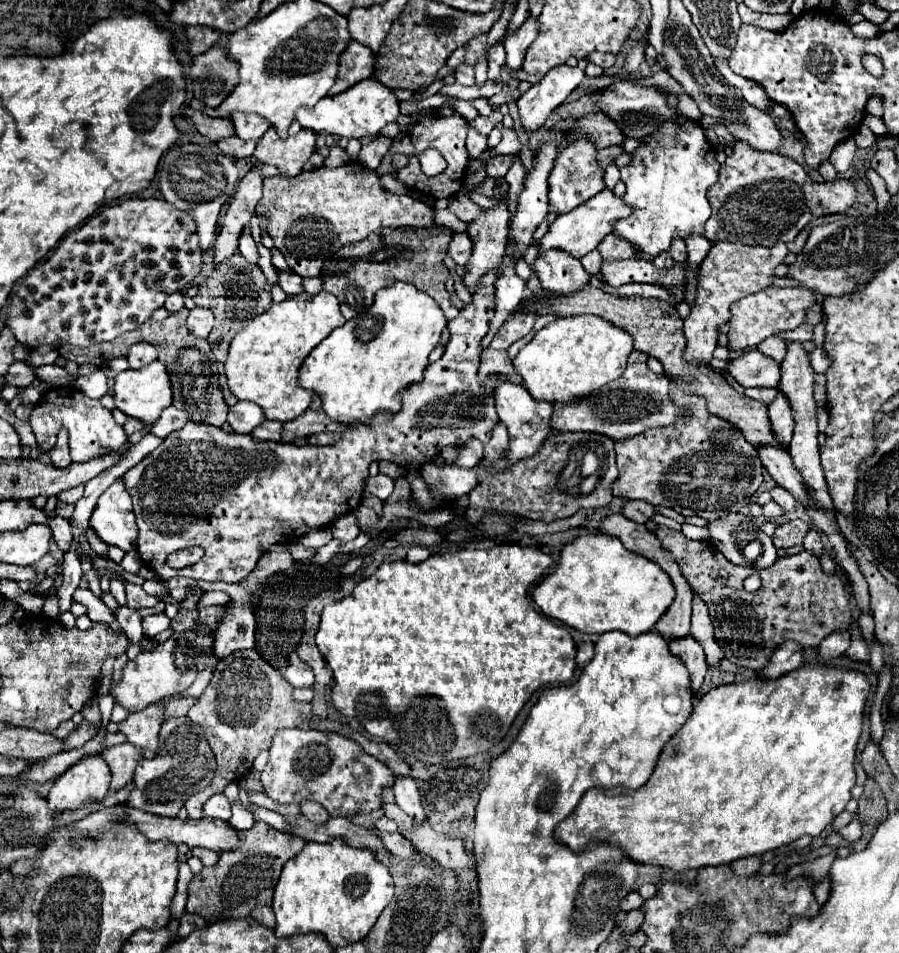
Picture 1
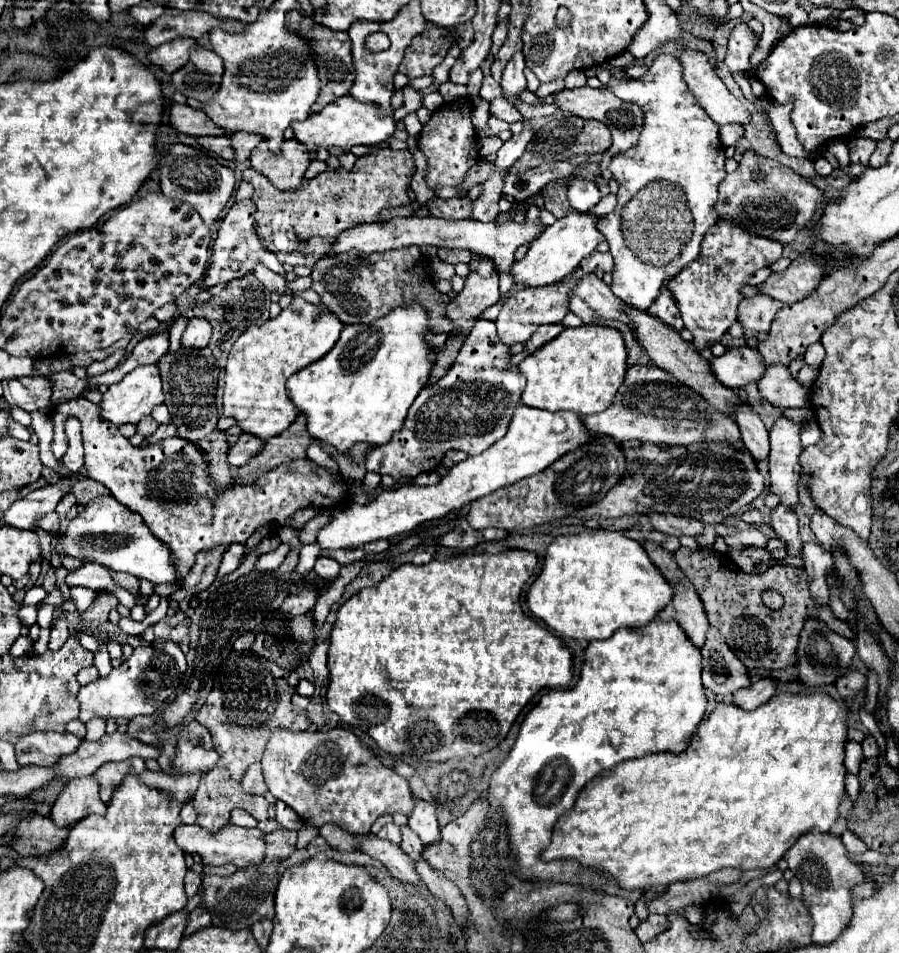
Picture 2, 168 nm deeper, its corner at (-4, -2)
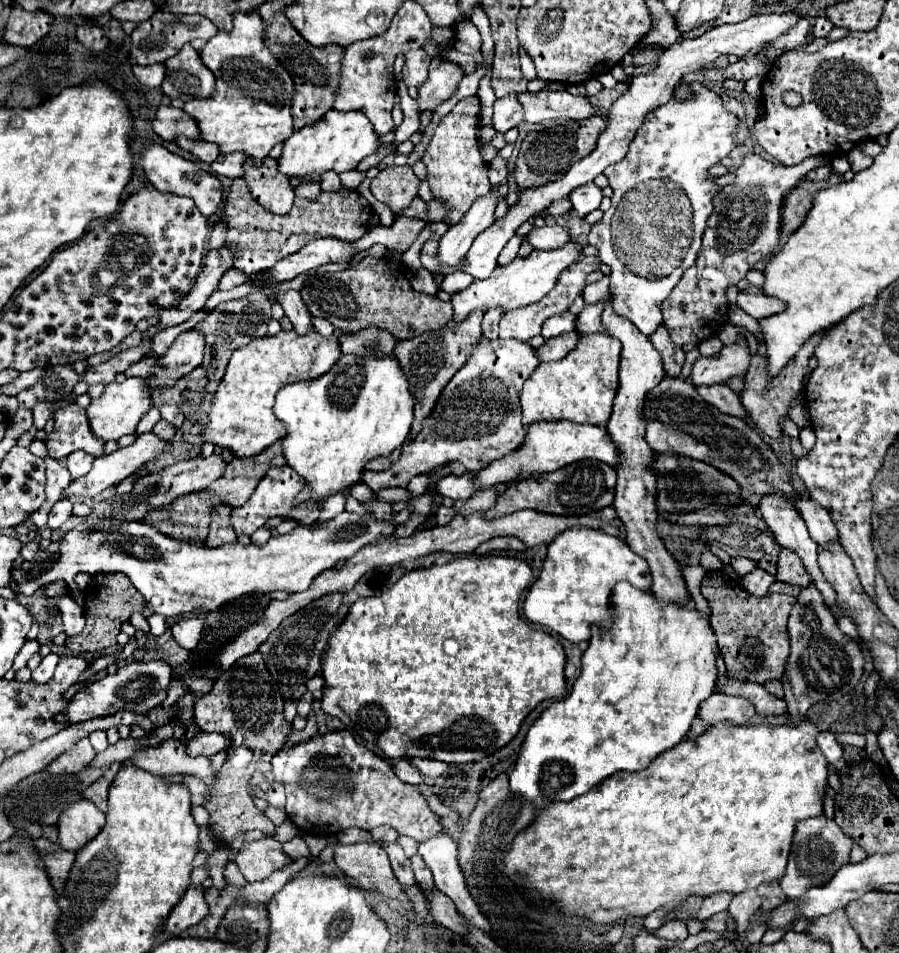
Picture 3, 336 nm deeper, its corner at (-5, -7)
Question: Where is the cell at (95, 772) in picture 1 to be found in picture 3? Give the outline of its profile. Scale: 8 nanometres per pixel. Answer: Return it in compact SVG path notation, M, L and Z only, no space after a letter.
M74 801L58 819L58 841L68 851L78 851L102 829L106 817L92 801Z

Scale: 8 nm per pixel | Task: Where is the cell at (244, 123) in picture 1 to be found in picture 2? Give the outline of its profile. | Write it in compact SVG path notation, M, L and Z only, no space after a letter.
M237 134L231 136L231 148L235 150L235 160L245 162L251 154L251 150L261 142L261 136L251 136L251 134Z

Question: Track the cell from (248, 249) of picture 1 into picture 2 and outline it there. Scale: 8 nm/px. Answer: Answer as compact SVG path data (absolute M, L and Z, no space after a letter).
M261 264L253 270L253 274L257 276L257 280L259 280L269 292L277 292L279 296L287 294L287 280L285 280L283 276L279 276L279 274L267 270L267 268L261 266Z

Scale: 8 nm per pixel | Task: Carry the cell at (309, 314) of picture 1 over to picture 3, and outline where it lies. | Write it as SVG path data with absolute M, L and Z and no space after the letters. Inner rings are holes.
M294 329L280 331L274 337L258 337L236 349L212 399L212 409L208 413L210 421L204 427L204 441L232 449L236 457L258 455L286 433L286 429L282 429L282 421L278 421L272 413L276 391L286 383L302 381L302 377L324 375L338 357L338 337L324 337L314 329L306 335L298 335ZM224 401L230 401L230 411L224 411Z

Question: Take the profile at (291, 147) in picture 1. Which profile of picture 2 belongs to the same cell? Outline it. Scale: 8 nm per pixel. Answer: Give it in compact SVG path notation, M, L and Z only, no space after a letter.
M285 140L281 144L281 152L273 154L263 142L251 152L249 162L257 172L269 178L275 188L297 190L309 166L309 152L307 148L301 148L297 140Z

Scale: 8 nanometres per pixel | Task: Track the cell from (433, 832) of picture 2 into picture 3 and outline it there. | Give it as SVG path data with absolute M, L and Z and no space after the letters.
M444 831L430 837L430 841L422 841L418 853L422 855L424 863L430 867L434 875L434 885L446 893L458 907L458 911L476 927L490 931L490 923L478 909L478 905L472 901L462 871L458 869L458 857L456 857L456 841L446 835Z

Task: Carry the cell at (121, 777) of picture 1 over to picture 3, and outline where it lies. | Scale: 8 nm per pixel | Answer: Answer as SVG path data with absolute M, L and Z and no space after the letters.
M112 763L112 765L104 771L104 775L84 791L84 797L90 799L92 803L96 803L96 807L98 807L100 811L104 811L104 813L106 813L106 801L108 801L110 783L114 781L114 777L116 777L116 773L120 771L120 767L122 767L122 763Z

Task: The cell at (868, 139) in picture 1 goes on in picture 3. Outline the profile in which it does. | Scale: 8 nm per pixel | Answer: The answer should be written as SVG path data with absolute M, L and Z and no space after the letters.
M854 147L846 157L848 157L848 161L850 161L850 165L852 165L852 171L854 171L854 173L864 171L866 167L870 167L870 165L874 163L874 159L872 159L872 157L868 157L866 153L862 153L858 147Z

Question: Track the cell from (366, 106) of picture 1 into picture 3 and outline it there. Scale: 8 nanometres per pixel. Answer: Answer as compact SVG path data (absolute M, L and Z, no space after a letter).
M330 109L322 117L322 121L294 131L284 141L284 151L282 151L282 157L278 159L278 165L280 165L280 171L290 177L306 177L310 173L322 175L328 169L342 173L342 171L356 169L358 163L364 157L376 153L378 147L380 147L380 137L374 133L374 125L370 125L364 113Z

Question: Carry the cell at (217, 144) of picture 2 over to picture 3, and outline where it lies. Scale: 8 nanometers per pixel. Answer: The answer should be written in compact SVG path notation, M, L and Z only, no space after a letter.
M180 135L180 137L176 139L176 143L178 143L182 149L194 153L196 157L200 157L202 161L208 161L208 163L214 163L214 159L220 155L220 153L218 153L218 147L216 147L214 143L208 143L208 141L200 141L200 139L194 141L194 139L188 139L188 137Z

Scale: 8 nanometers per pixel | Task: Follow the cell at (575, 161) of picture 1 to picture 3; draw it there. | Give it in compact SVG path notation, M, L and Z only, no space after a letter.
M588 183L588 185L574 189L574 193L570 193L570 201L574 203L574 209L578 211L578 215L586 217L590 211L600 207L602 191L594 183Z

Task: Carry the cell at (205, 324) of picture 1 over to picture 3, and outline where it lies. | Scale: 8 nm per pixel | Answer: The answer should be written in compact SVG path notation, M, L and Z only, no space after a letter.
M190 329L186 333L180 333L168 353L158 357L158 365L154 367L152 377L148 379L150 385L174 385L174 381L186 373L190 373L194 367L202 363L204 357L204 337L196 333L196 329Z

